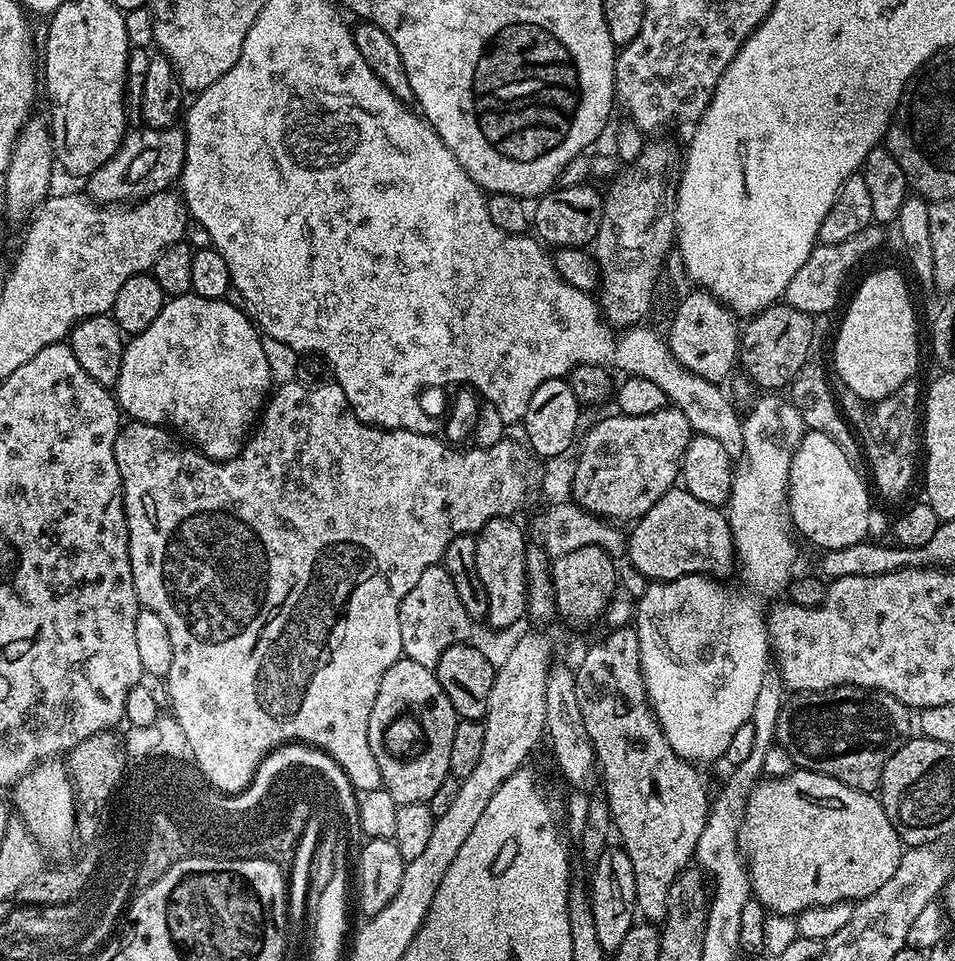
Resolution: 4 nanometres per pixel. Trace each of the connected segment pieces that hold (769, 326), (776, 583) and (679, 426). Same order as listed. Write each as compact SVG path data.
M777 302L770 308L764 308L743 325L738 336L738 364L757 384L760 390L787 389L802 369L810 354L810 342L818 331L813 313L792 308L787 302Z
M776 394L761 396L764 397L742 420L744 456L732 477L732 493L726 505L726 515L732 527L739 575L744 575L745 582L756 592L783 593L794 576L792 563L796 560L796 548L788 537L784 513L788 471L792 453L800 445L806 427L798 410L787 399L779 400Z
M665 406L645 416L615 415L598 421L585 438L583 435L579 445L580 456L575 457L571 499L596 516L611 518L616 522L635 522L646 514L646 510L650 510L650 506L654 506L654 502L658 502L658 498L662 498L662 494L666 494L677 483L682 472L684 451L688 449L694 433L686 414L675 406Z

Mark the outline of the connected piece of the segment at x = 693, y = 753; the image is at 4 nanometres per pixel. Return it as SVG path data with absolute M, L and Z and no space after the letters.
M680 574L674 580L649 583L640 601L637 599L634 604L634 627L648 706L674 754L697 765L707 760L719 761L738 726L751 721L770 661L768 626L762 612L746 597L735 596L720 584L723 583L704 574Z

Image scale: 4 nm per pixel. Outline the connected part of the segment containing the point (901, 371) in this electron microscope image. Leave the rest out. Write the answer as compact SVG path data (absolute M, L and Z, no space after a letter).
M880 268L877 272L872 272L856 288L856 293L852 296L852 301L848 304L848 309L844 312L844 321L840 324L840 333L836 336L836 353L832 360L834 370L840 375L840 382L848 387L863 402L877 402L886 399L887 396L896 394L897 390L908 380L913 379L917 374L916 367L920 364L920 340L916 337L916 312L912 309L912 296L908 293L908 284L904 281L904 276L896 268Z

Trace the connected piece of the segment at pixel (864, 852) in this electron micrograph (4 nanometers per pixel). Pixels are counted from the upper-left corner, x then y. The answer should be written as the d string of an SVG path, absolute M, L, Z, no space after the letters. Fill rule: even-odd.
M796 768L790 774L775 778L761 778L753 785L749 792L742 813L742 823L739 825L739 839L748 840L746 844L747 869L751 880L751 895L760 899L769 909L769 913L778 916L795 918L802 910L814 906L826 906L827 904L843 904L845 902L858 902L878 890L883 883L888 882L897 872L901 861L904 843L894 830L893 823L886 816L885 808L881 806L879 797L873 793L854 790L834 778L830 778L821 772L811 772L805 768Z

